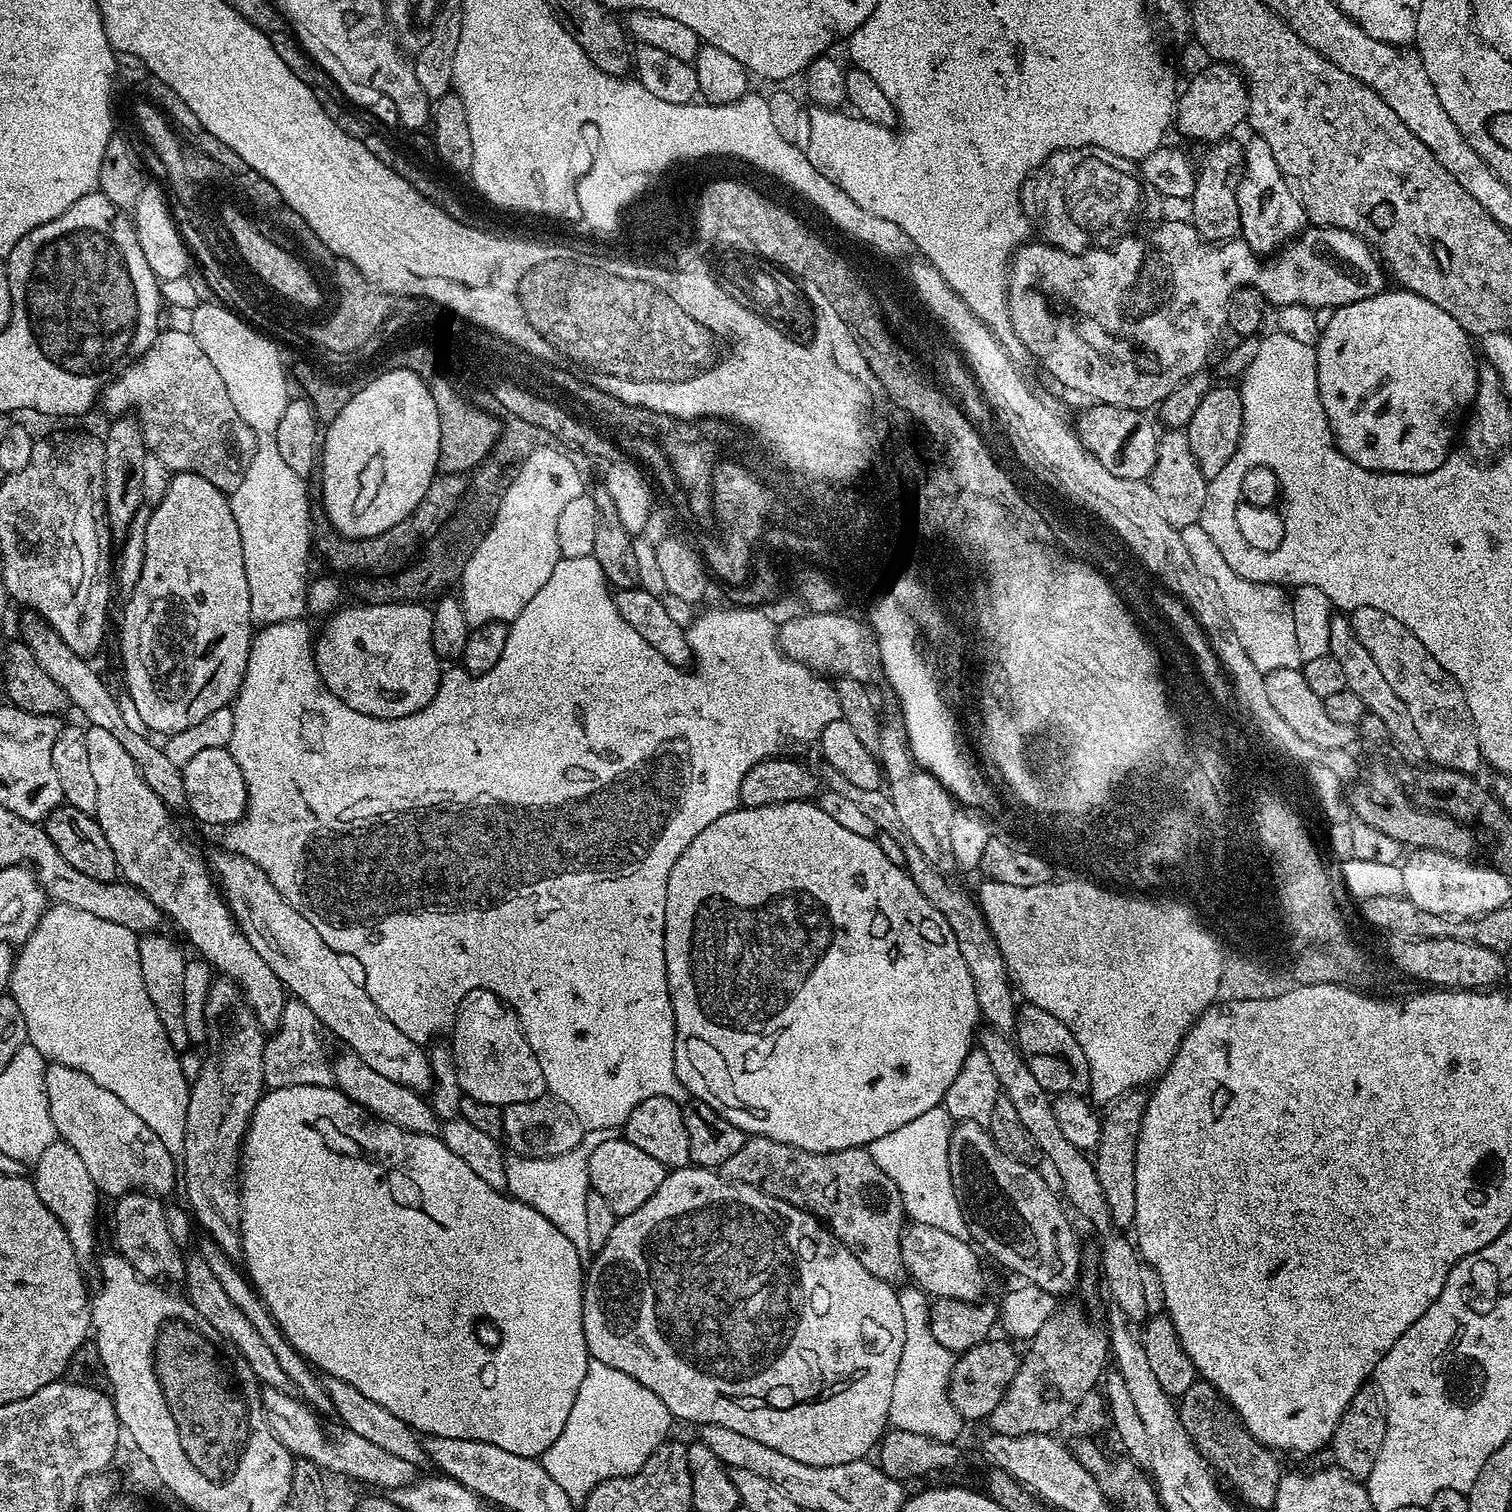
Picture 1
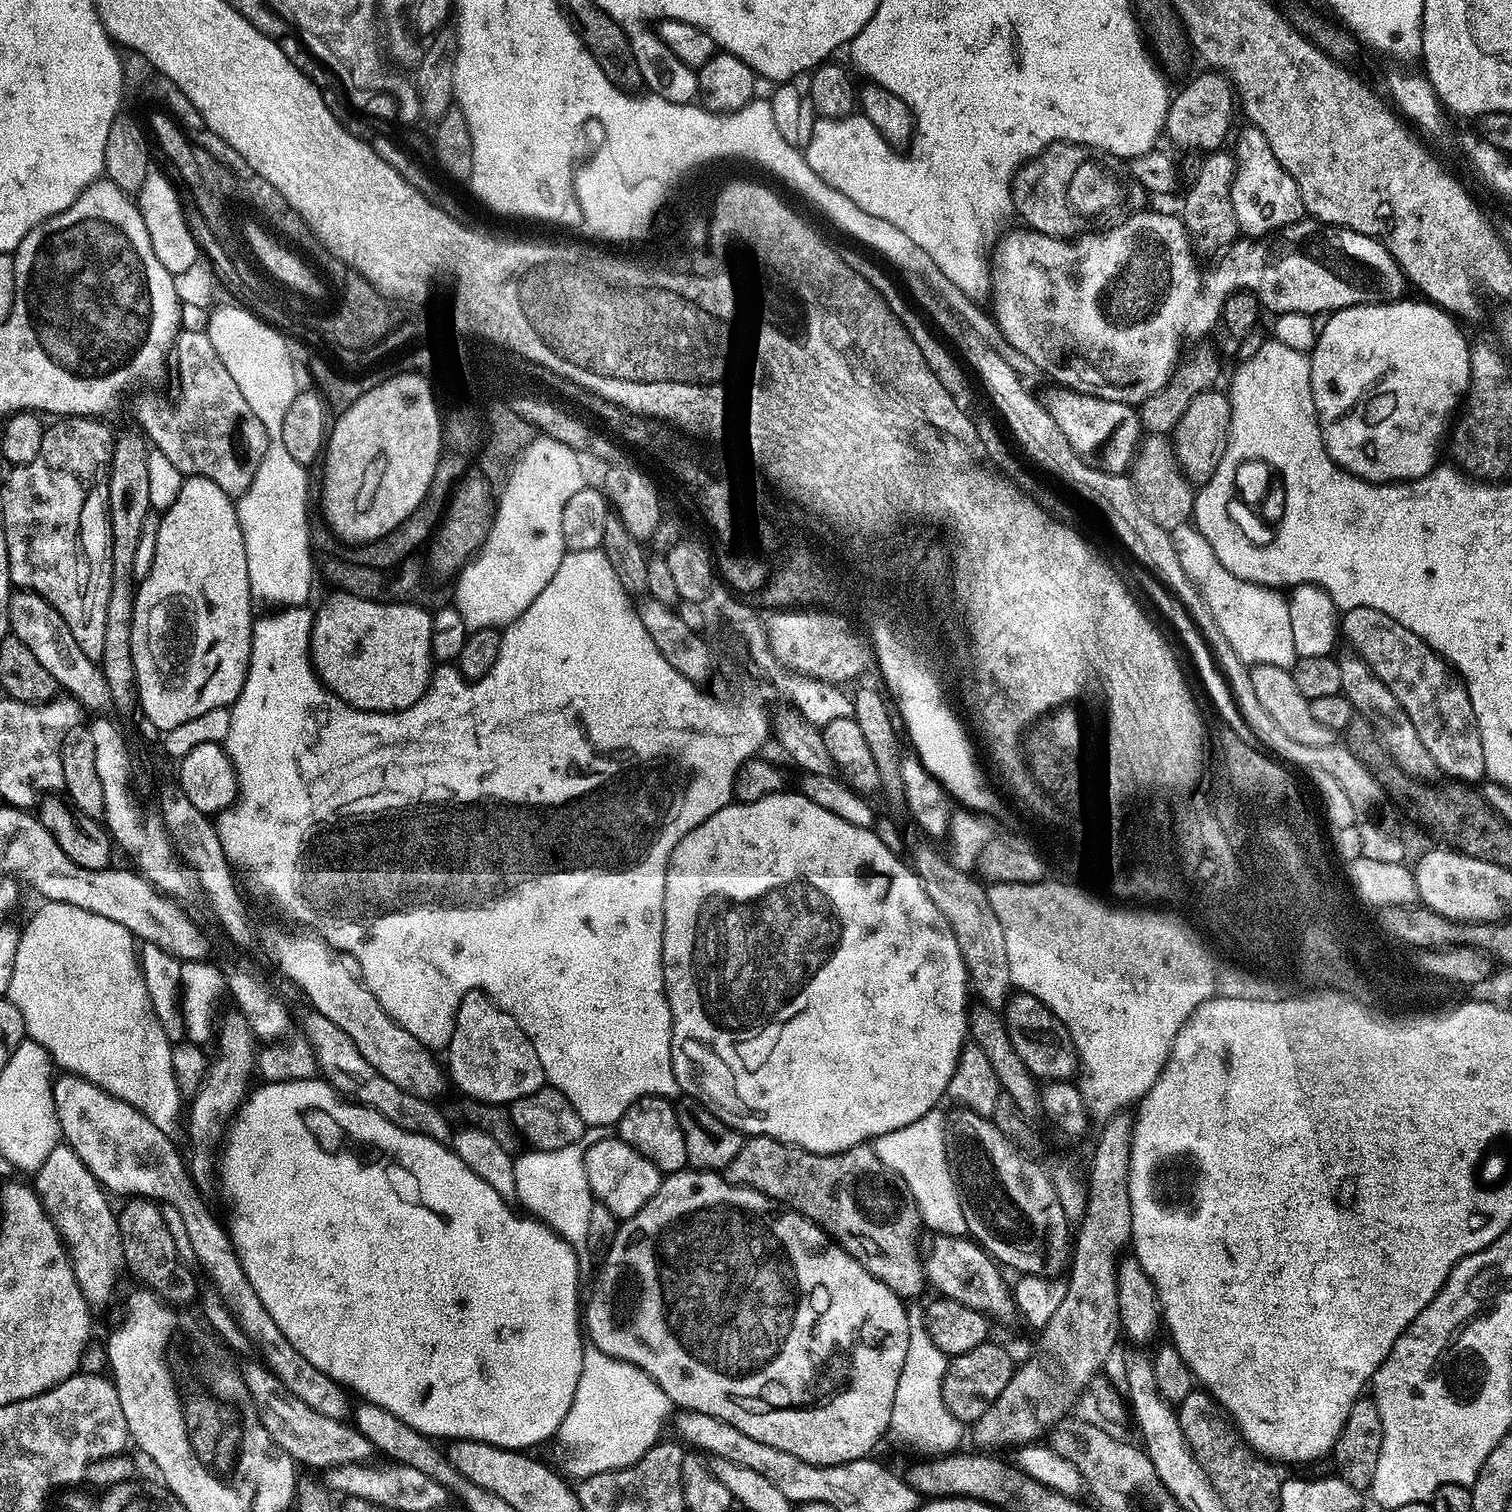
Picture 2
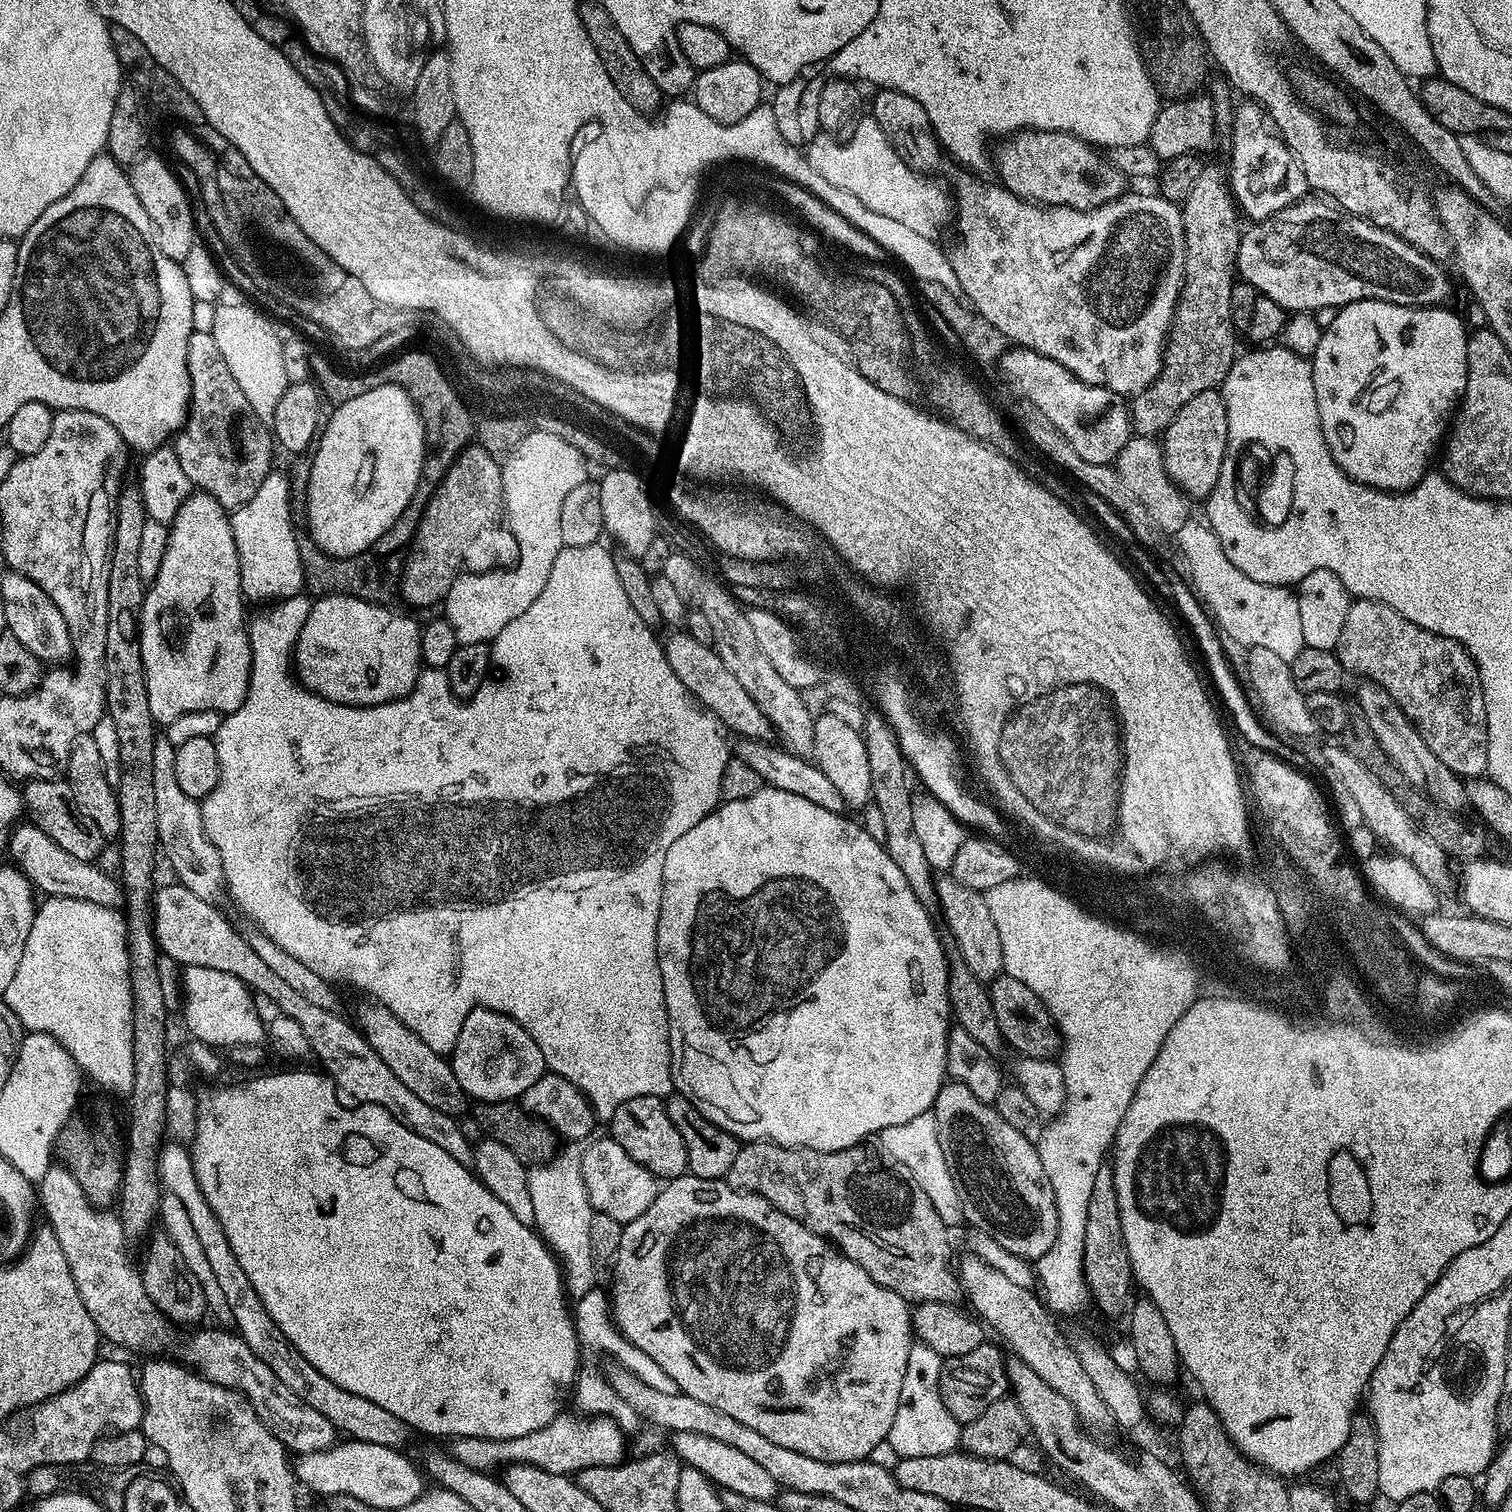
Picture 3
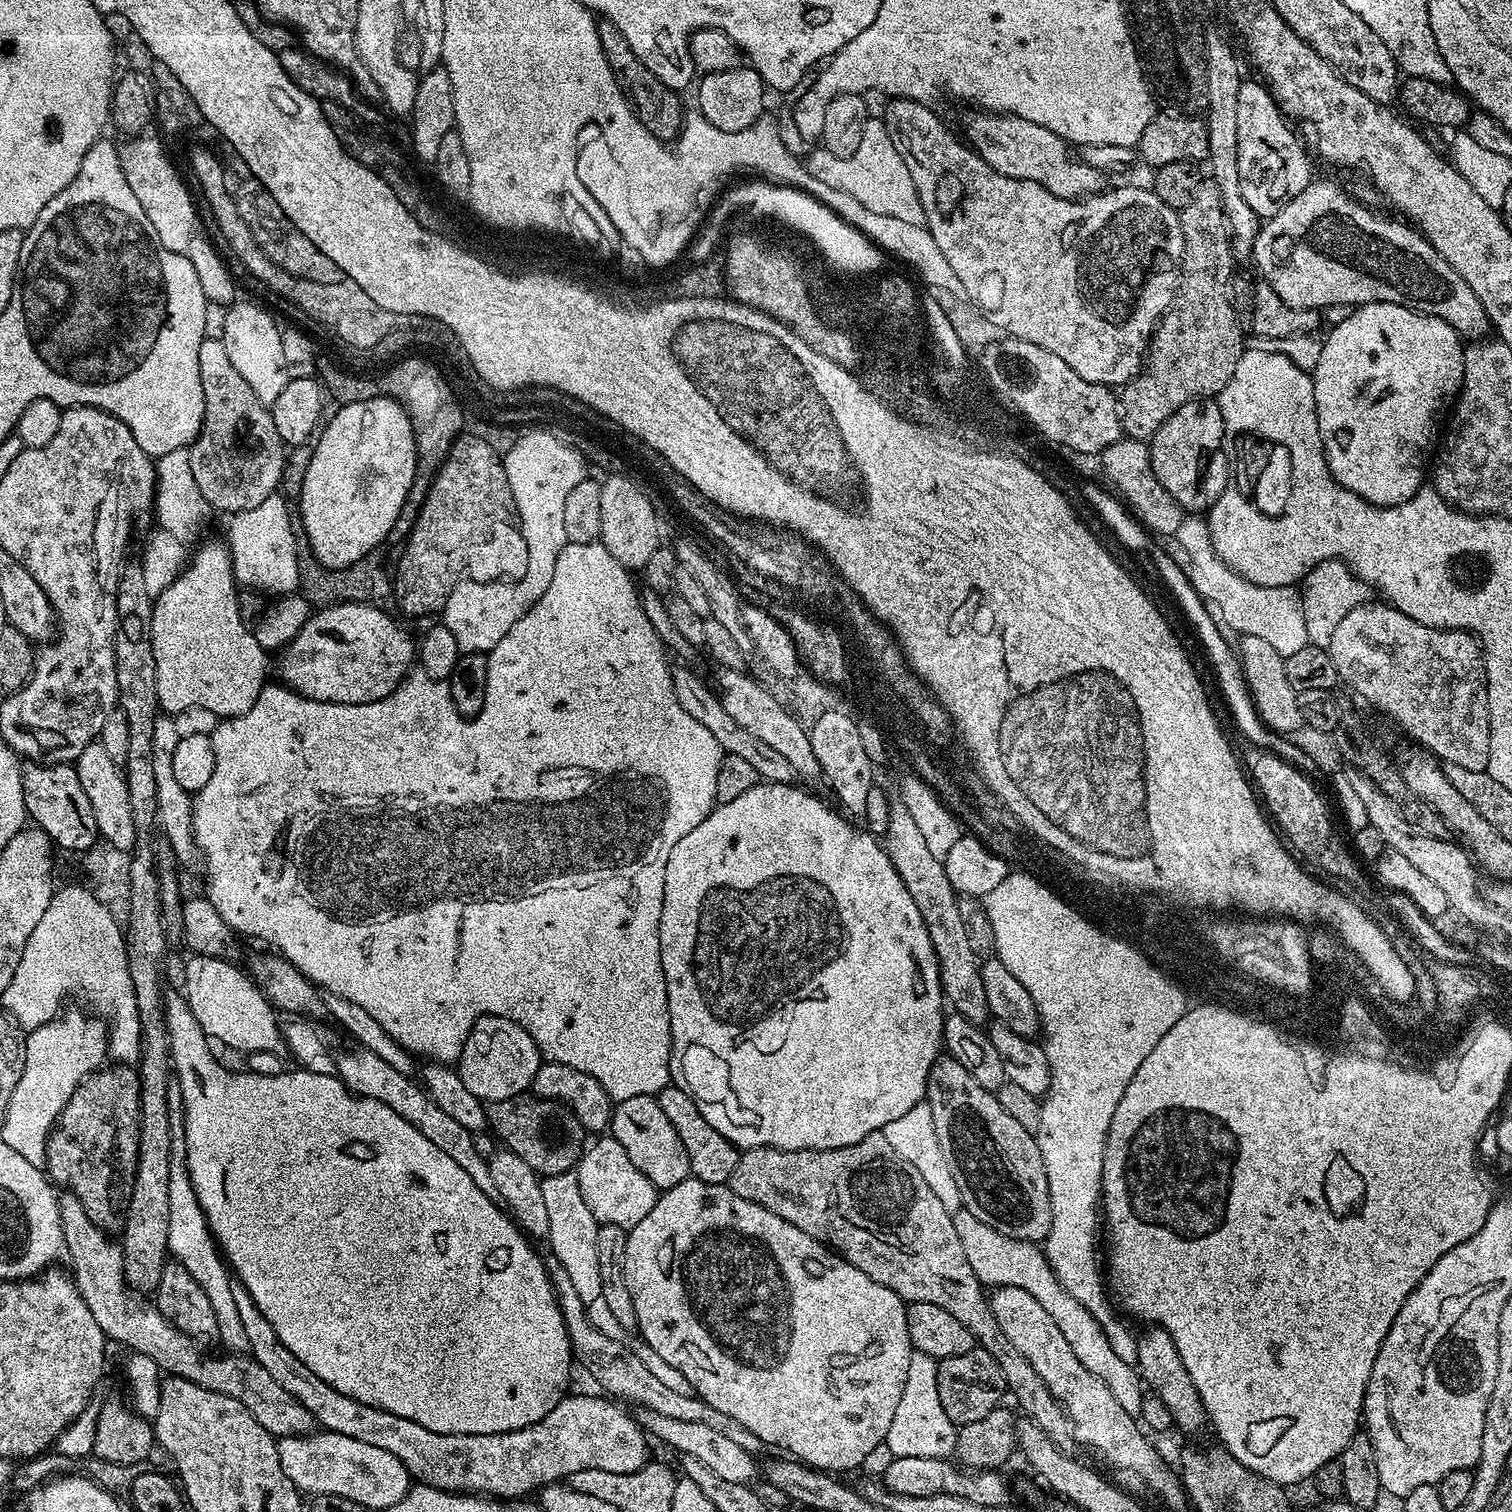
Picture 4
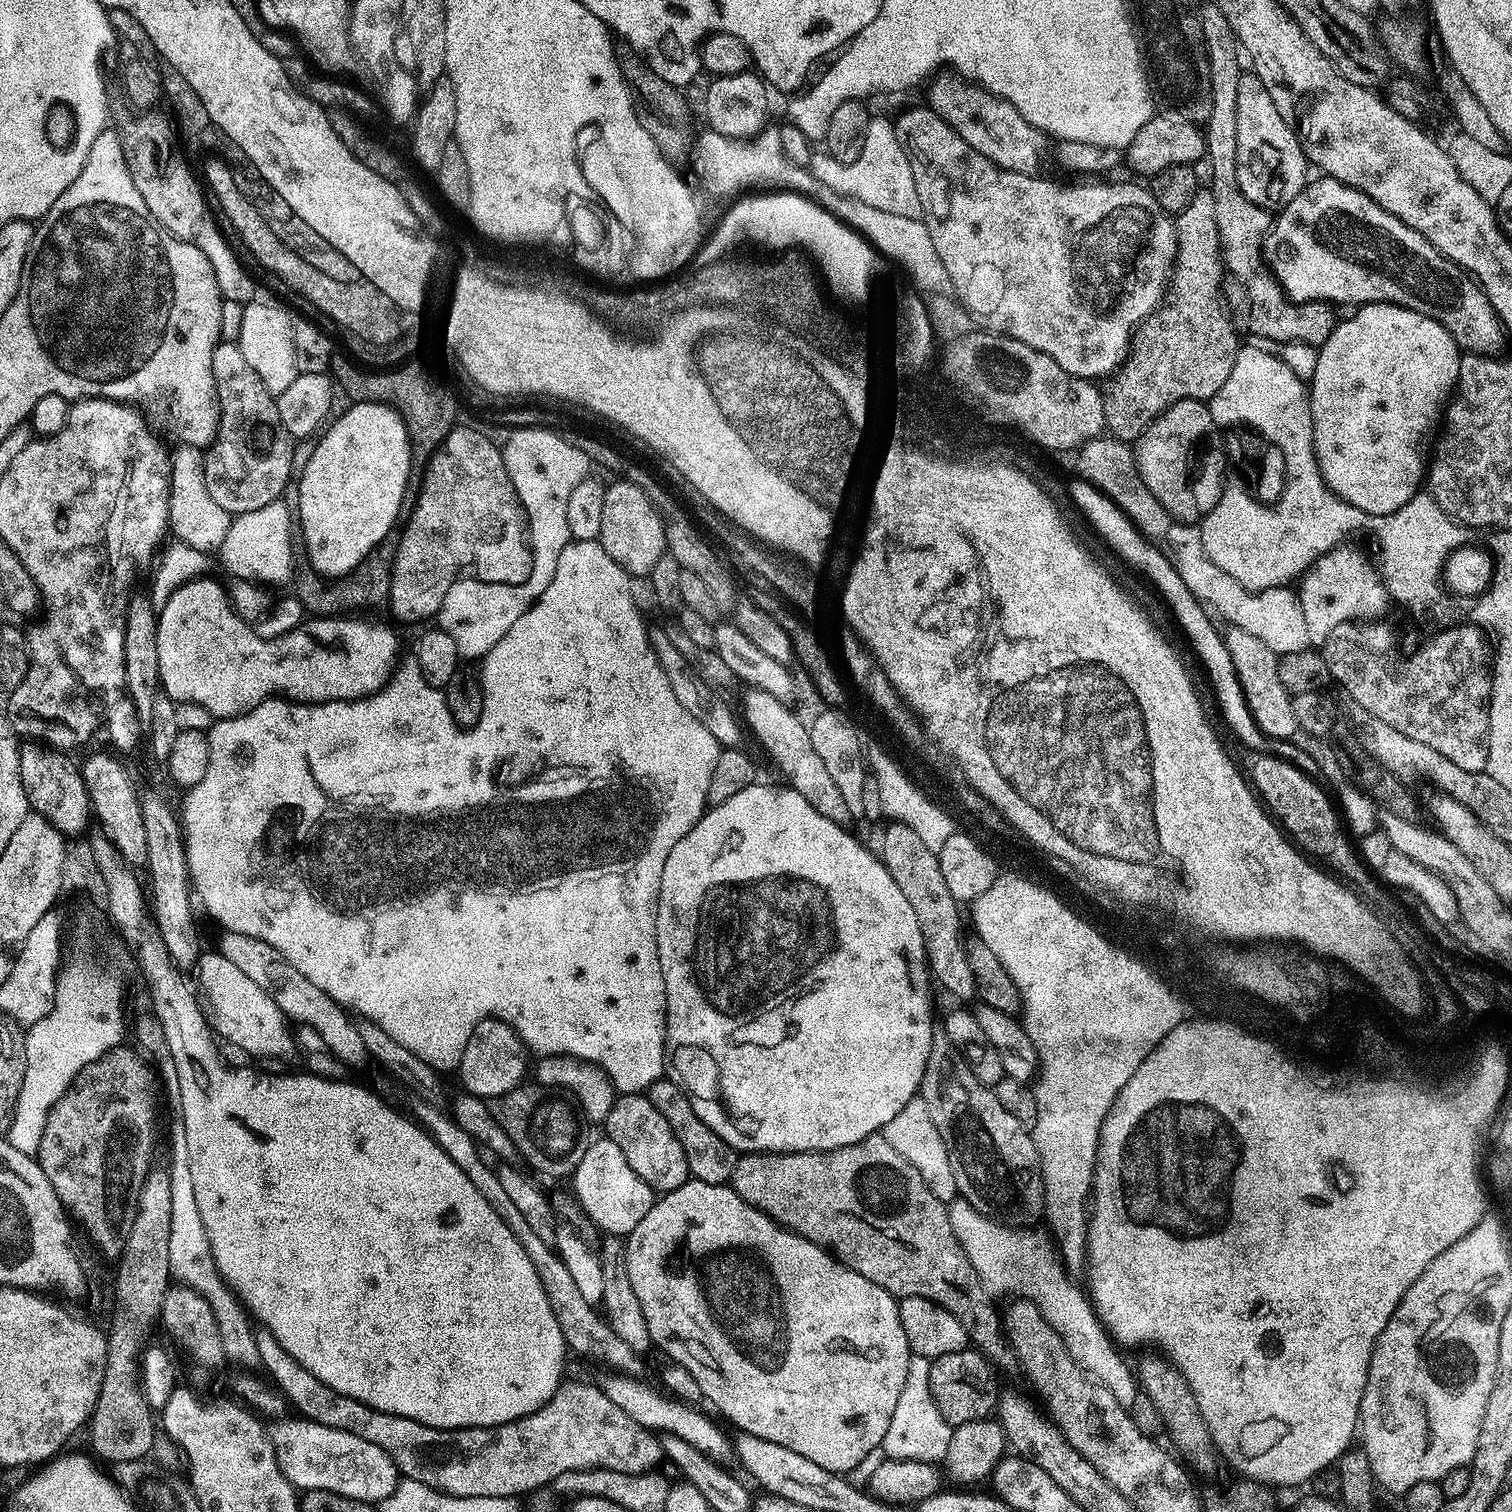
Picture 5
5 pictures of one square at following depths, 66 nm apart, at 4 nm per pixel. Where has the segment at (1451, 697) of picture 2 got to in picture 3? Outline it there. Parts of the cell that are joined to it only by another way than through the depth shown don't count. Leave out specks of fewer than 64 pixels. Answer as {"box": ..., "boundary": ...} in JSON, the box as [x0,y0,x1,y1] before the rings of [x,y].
{"box":[1334,599,1488,778],"boundary":[[[1353,599],[1349,603],[1348,612],[1344,615],[1344,623],[1340,625],[1340,637],[1334,651],[1342,662],[1345,673],[1352,674],[1352,672],[1357,672],[1358,675],[1364,676],[1360,678],[1382,686],[1382,690],[1386,690],[1386,694],[1390,694],[1390,698],[1394,698],[1394,702],[1403,710],[1406,718],[1410,718],[1410,722],[1418,730],[1418,734],[1422,734],[1422,742],[1426,742],[1426,746],[1430,746],[1430,750],[1434,750],[1434,754],[1438,754],[1438,759],[1446,762],[1446,766],[1450,766],[1450,770],[1456,773],[1457,776],[1461,778],[1480,778],[1487,773],[1488,727],[1486,726],[1484,699],[1480,689],[1480,672],[1476,668],[1475,662],[1472,661],[1472,655],[1457,640],[1452,640],[1449,636],[1439,636],[1430,630],[1422,630],[1422,626],[1414,626],[1414,622],[1402,618],[1402,614],[1398,614],[1398,610],[1394,610],[1385,604],[1379,604],[1376,600]]]}

